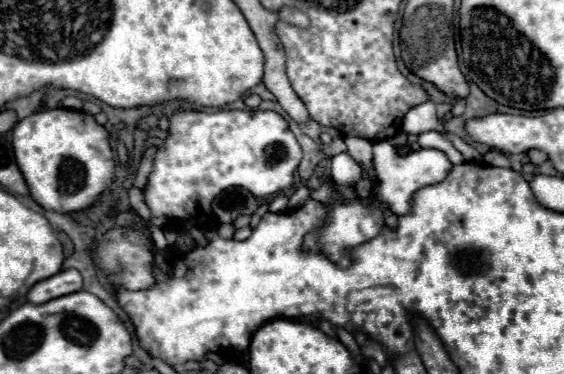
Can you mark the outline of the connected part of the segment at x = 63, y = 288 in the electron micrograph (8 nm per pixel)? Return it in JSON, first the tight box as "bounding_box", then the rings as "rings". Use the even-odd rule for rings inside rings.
{"bounding_box":[28,269,82,303],"rings":[[[62,269],[60,273],[38,281],[30,293],[28,293],[28,301],[30,303],[46,303],[50,299],[62,297],[62,295],[70,295],[82,289],[82,275],[76,269]]]}

